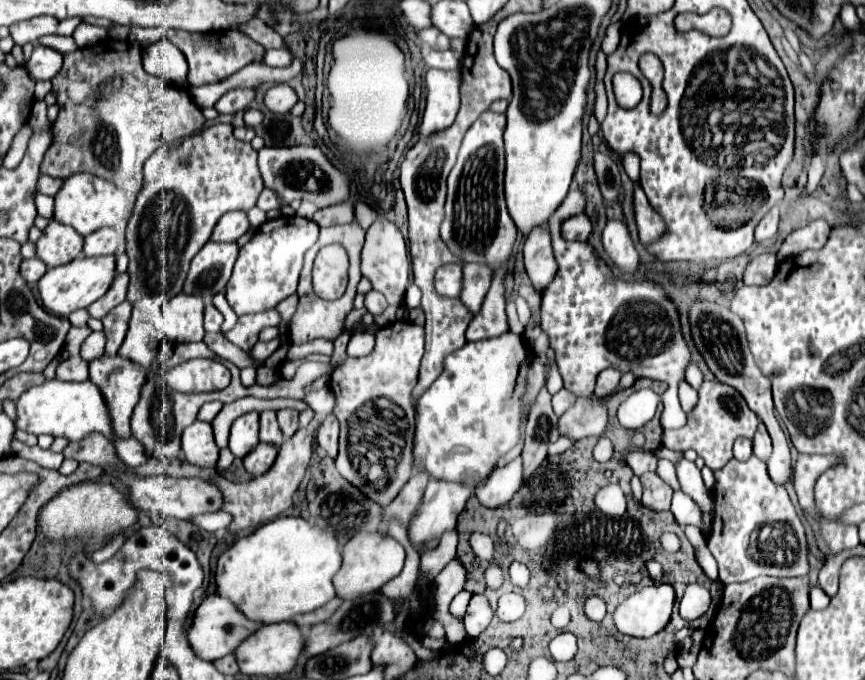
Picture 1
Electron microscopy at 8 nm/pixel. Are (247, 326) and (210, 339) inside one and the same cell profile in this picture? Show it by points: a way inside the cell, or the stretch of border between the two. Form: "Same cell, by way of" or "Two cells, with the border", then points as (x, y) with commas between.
Two cells, with the border (223, 334), (223, 336), (228, 341), (230, 341), (230, 343), (237, 345), (238, 347), (240, 347), (240, 349), (243, 349), (247, 354), (250, 355)

